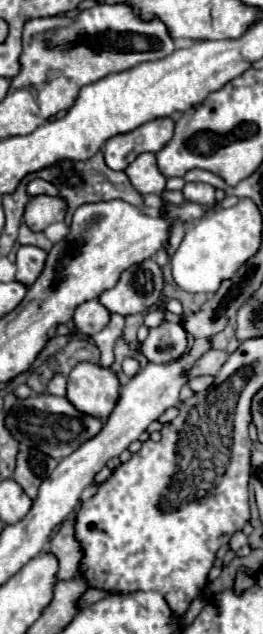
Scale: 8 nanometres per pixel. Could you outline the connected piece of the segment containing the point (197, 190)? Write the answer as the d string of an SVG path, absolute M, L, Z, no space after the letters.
M202 182L186 184L182 192L184 192L186 200L196 202L196 204L212 204L212 202L216 200L216 198L214 198L214 186L210 186L210 184L202 184Z

